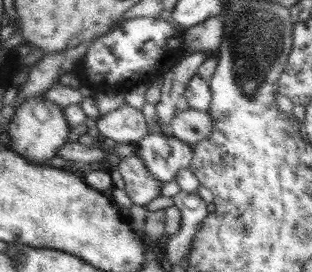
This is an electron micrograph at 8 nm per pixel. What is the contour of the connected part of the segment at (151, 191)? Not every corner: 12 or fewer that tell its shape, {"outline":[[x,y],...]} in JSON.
{"outline":[[136,155],[121,159],[117,169],[134,205],[158,197],[158,181]]}

